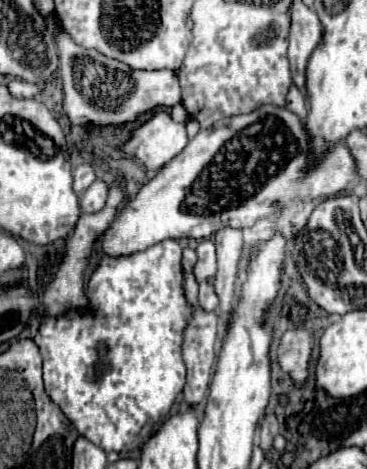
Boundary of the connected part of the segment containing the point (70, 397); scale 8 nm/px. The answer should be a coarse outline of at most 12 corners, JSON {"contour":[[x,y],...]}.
{"contour":[[181,246],[103,256],[97,310],[33,338],[55,404],[105,452],[185,384]]}

